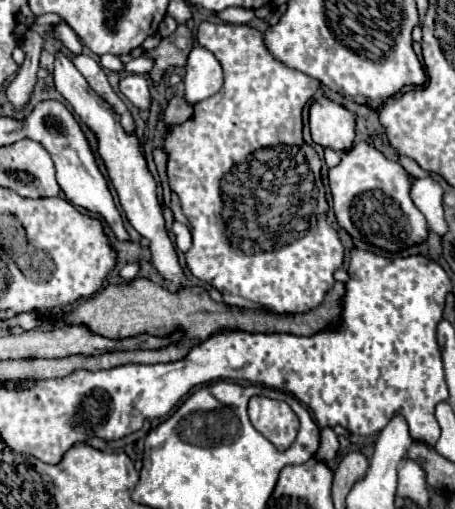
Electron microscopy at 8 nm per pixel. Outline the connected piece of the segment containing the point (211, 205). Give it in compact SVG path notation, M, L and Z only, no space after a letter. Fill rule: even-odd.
M202 22L196 30L196 40L198 40L198 46L210 50L216 56L216 60L220 62L220 66L224 70L224 86L218 94L214 94L206 102L200 102L198 106L194 106L192 118L180 126L174 126L172 132L168 132L164 138L164 150L168 152L170 188L180 196L182 210L190 222L190 232L192 232L192 246L186 252L186 264L196 278L216 286L222 292L224 302L230 306L238 306L238 308L246 308L246 310L268 310L272 314L310 312L324 302L324 296L334 286L334 272L344 262L344 246L342 246L336 230L326 222L328 202L326 202L326 192L324 192L324 184L322 184L322 176L320 176L322 162L312 148L308 152L308 148L304 146L304 140L302 140L302 110L308 104L308 100L316 94L316 90L320 88L320 82L316 78L310 78L308 74L304 74L296 68L290 68L290 66L282 64L280 60L276 60L268 52L262 32L258 32L256 28L250 28L246 24ZM284 200L286 200L286 210L292 212L286 218L282 216Z

